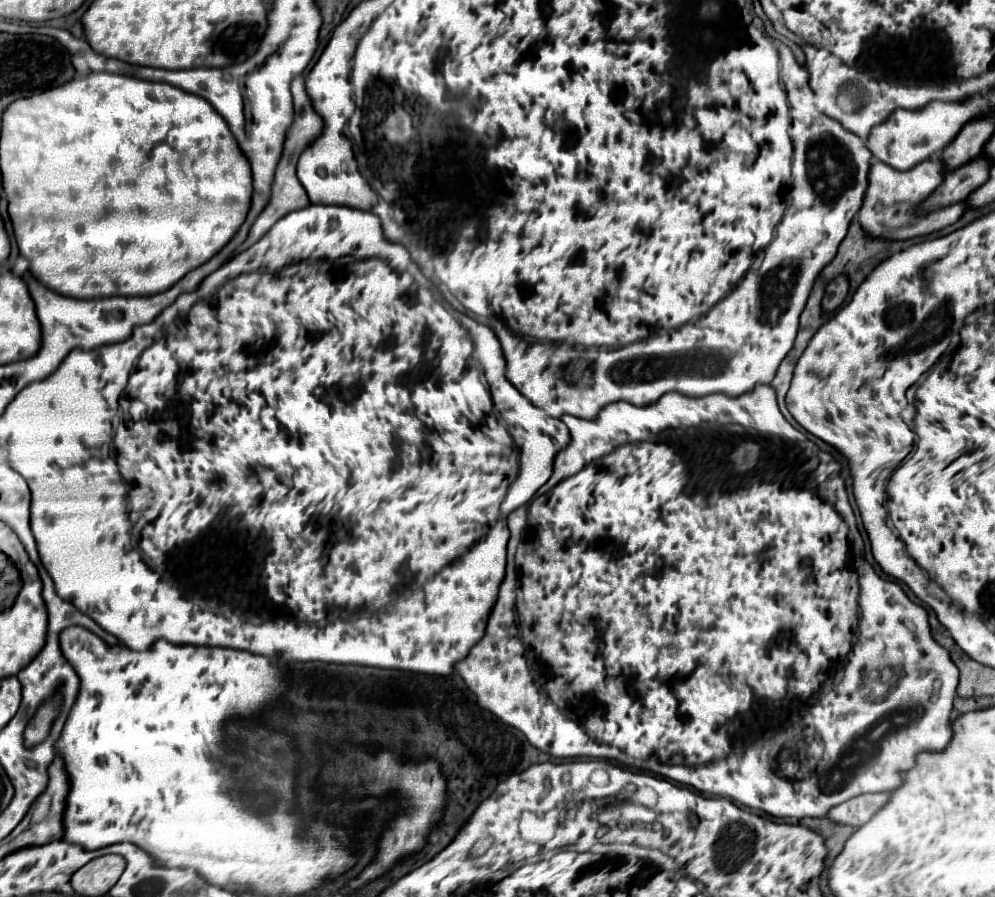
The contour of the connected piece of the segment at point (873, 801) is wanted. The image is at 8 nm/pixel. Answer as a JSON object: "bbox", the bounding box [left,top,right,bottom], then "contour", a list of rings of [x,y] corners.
{"bbox":[828,793,888,827],"contour":[[[888,793],[858,795],[856,799],[850,799],[848,803],[842,803],[840,807],[832,807],[832,811],[828,811],[828,819],[830,819],[830,821],[836,821],[836,823],[842,823],[842,825],[860,827],[860,825],[864,825],[886,801],[888,801]]]}

